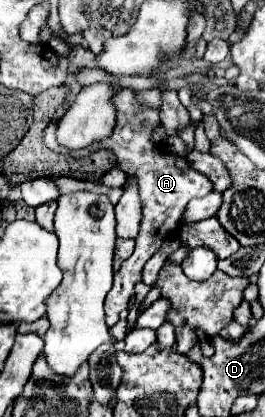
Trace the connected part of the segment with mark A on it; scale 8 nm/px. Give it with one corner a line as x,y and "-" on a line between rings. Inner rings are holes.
130,88
118,92
116,104
118,104
118,124
114,128
114,136
102,142
102,148
114,152
116,164
126,174
126,178
136,178
136,186
142,202
142,226
136,238
134,254
122,264
118,274
114,274
114,286
106,296
104,312
106,312
108,326
114,326
118,322
120,312
128,308
132,296
136,294
134,290
136,284
142,282
142,268
146,260
152,254
156,254
166,240
178,238
180,222
184,218
188,202
192,198
202,198
214,190
212,180
196,172
184,156
168,152
164,144
152,140
152,132
160,126
158,108
148,108
144,102
138,100
136,92

